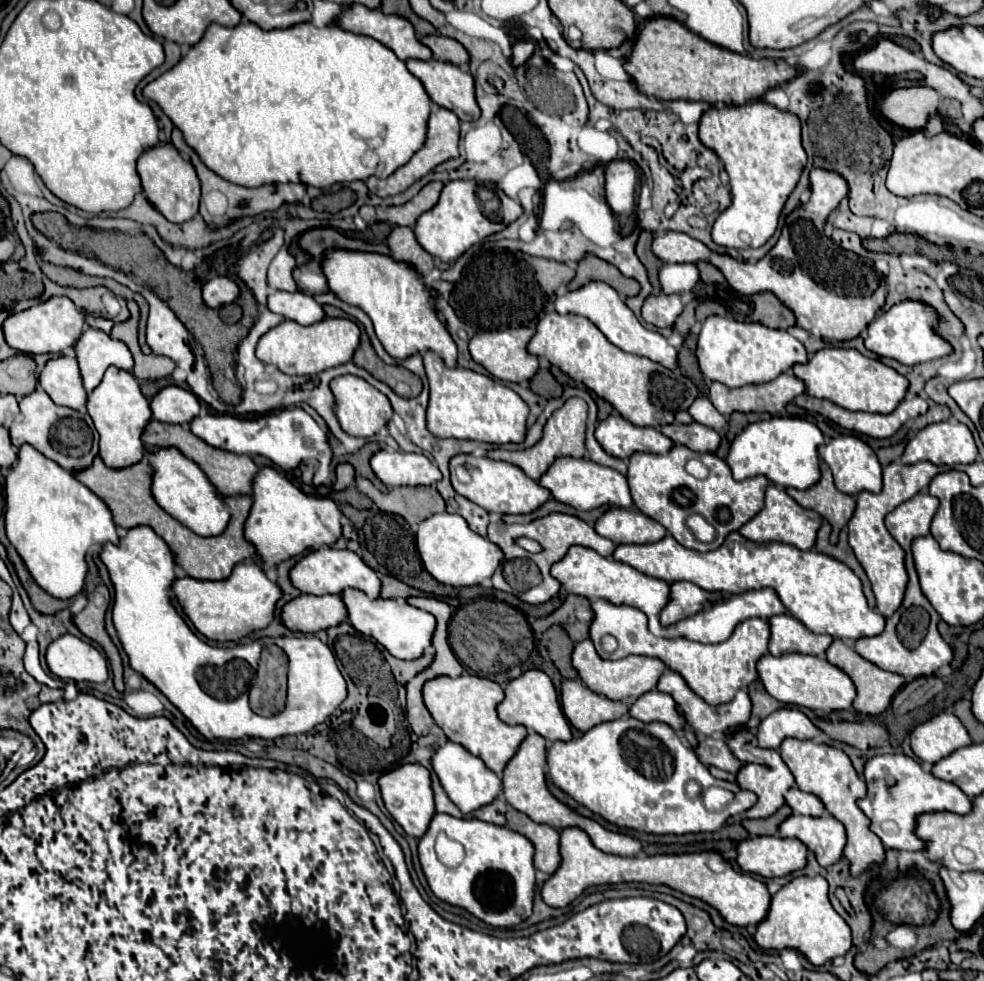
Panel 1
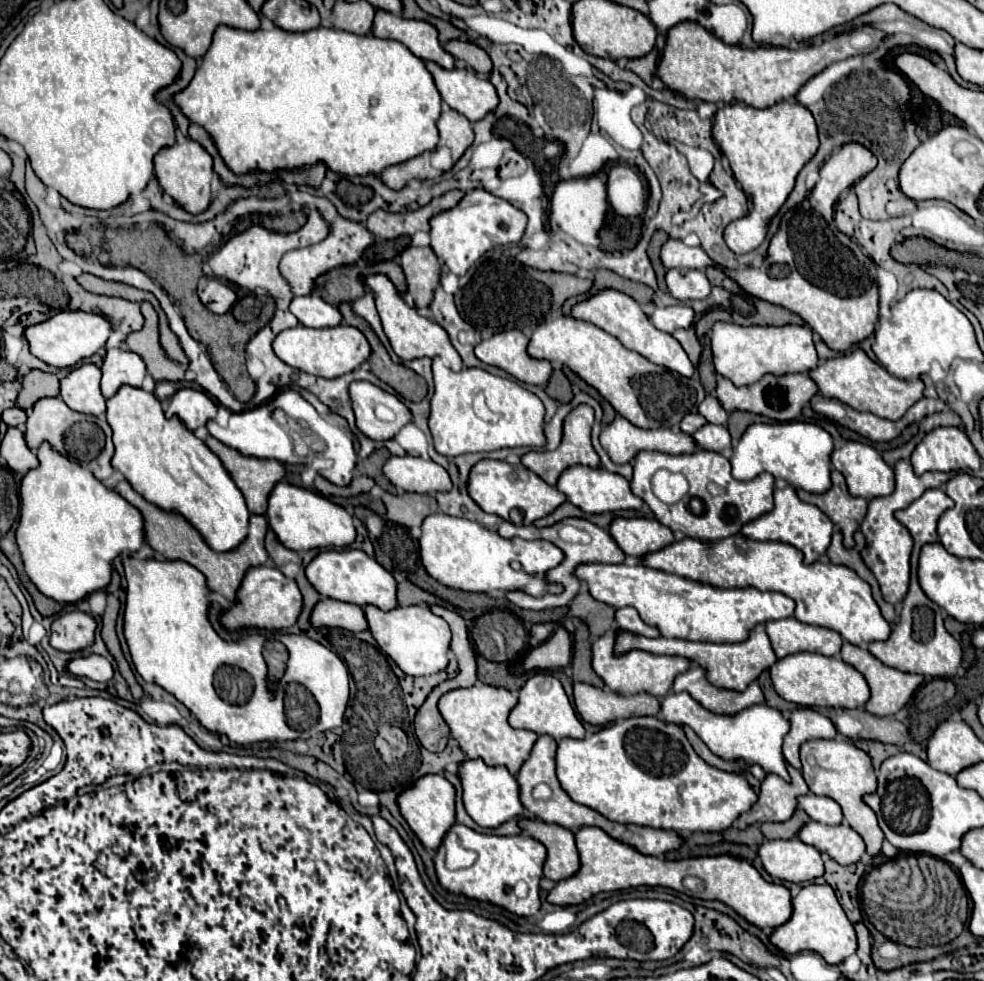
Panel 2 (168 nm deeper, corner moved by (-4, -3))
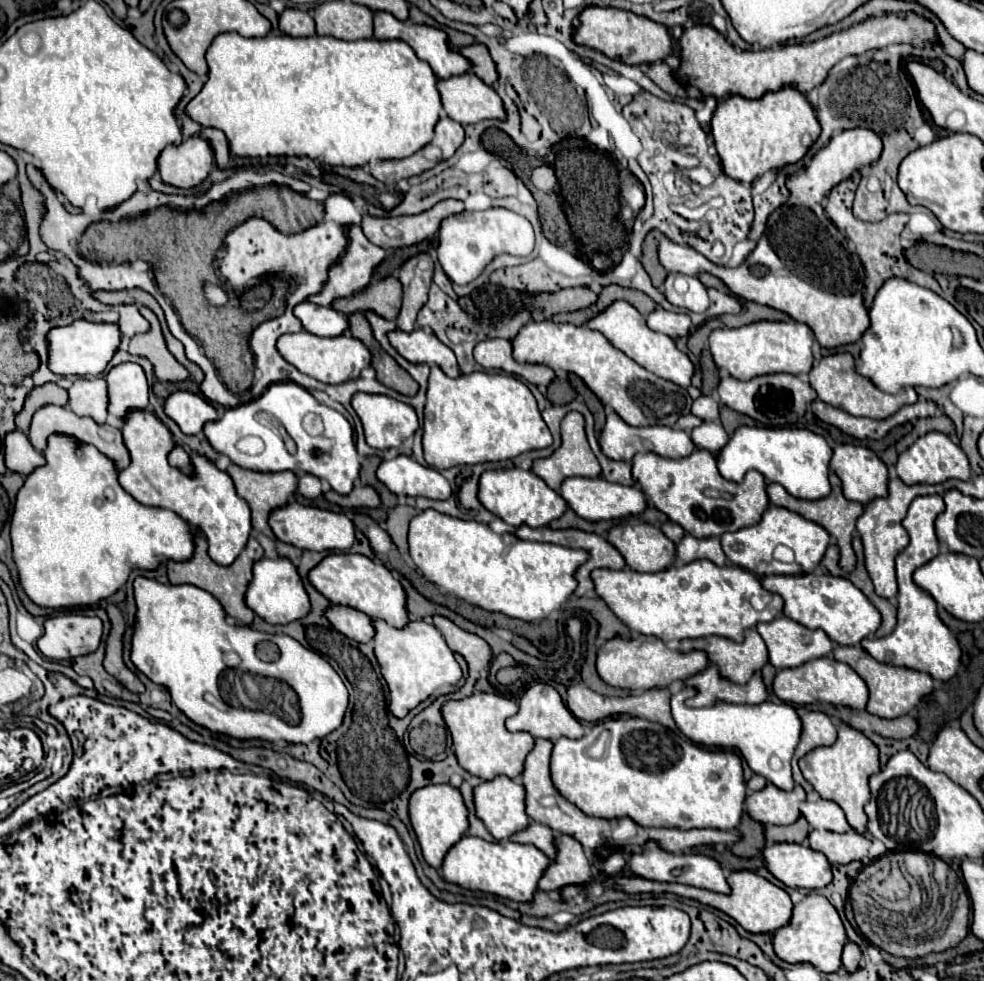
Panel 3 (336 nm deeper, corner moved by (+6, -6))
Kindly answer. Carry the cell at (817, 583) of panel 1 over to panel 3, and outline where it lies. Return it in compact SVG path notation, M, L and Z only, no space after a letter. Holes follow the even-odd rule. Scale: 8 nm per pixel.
M797 573L797 575L763 575L761 585L783 597L785 617L807 627L823 629L833 643L839 645L859 645L861 639L869 637L881 625L879 611L869 603L869 599L845 577L825 575L825 573Z

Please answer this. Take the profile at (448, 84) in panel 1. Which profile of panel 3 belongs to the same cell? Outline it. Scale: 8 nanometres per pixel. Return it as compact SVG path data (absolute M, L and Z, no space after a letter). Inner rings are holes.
M471 71L449 79L439 79L437 89L447 117L463 127L483 119L505 119L505 109L495 89L485 85Z

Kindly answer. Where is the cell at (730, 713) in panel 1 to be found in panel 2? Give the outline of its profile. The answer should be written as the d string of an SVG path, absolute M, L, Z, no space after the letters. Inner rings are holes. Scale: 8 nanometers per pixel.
M693 664L687 672L679 674L673 684L675 692L689 692L701 706L715 714L735 714L743 708L749 708L753 704L765 702L765 696L757 682L751 682L747 690L727 690L717 688L707 680L705 670L699 664Z

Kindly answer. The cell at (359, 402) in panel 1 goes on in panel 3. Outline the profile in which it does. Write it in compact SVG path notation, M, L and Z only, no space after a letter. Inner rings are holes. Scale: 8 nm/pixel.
M355 393L351 399L351 405L355 409L355 413L359 415L361 423L363 423L363 431L365 431L365 439L367 445L375 447L375 449L391 449L391 447L401 447L401 443L405 439L409 439L417 427L419 427L419 419L417 413L413 411L413 407L391 399L387 395L371 395L371 393Z

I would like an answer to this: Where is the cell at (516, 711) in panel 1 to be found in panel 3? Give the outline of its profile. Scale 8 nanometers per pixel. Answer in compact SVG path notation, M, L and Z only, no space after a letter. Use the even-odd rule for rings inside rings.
M533 683L521 697L519 701L519 711L505 721L505 727L509 731L527 731L533 737L543 737L549 741L557 741L559 737L569 737L569 739L579 739L583 735L583 725L571 711L567 711L561 695L547 683Z

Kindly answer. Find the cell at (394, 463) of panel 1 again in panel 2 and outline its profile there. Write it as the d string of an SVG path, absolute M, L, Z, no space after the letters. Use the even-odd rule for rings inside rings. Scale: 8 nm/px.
M391 456L385 466L385 476L396 490L403 492L449 492L451 478L447 470L433 460L415 456Z

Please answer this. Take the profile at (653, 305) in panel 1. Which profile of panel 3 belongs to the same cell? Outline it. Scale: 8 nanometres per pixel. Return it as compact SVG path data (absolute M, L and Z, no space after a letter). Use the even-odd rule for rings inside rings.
M657 307L647 317L647 327L657 331L657 333L665 333L671 339L677 339L677 337L689 335L691 319L687 313L673 313L673 311L665 311L665 309Z

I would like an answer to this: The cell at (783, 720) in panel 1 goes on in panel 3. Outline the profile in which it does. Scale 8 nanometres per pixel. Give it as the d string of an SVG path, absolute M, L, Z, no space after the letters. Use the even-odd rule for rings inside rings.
M815 711L801 713L801 741L799 741L793 761L791 761L795 783L799 783L801 787L807 787L807 783L797 767L797 759L801 759L807 751L811 751L815 747L831 745L835 739L837 739L837 729L825 713L815 713Z

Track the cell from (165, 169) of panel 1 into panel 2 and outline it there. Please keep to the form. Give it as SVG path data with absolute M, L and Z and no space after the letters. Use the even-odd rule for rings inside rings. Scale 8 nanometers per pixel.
M187 140L183 144L173 144L169 148L163 148L155 156L155 176L161 184L161 188L173 196L175 202L179 202L187 212L199 214L203 212L211 202L211 178L213 178L213 160L207 154L207 150L195 142Z

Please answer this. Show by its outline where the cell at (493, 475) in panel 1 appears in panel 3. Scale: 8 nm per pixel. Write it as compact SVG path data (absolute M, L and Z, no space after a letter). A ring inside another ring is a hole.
M523 469L483 471L481 479L479 479L477 497L487 511L491 511L493 515L497 515L499 519L503 519L505 523L509 523L513 527L519 527L521 523L525 523L529 527L543 527L543 525L551 523L553 519L561 517L563 511L567 509L567 503L559 493L549 489L545 485L545 481L539 479L537 475L533 475L531 471L523 471Z

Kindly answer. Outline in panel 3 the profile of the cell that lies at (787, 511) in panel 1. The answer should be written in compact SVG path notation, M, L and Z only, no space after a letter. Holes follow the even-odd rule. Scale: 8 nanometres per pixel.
M769 505L761 517L761 521L757 525L751 525L751 527L743 527L735 533L725 533L725 555L727 559L733 563L733 565L739 565L739 567L745 567L757 575L771 575L771 573L783 573L783 575L793 575L793 573L799 573L799 571L805 571L805 573L811 573L825 549L829 545L829 533L805 519L803 515L791 511L791 509L785 509L785 507L777 507L777 505ZM777 545L787 545L793 549L795 553L795 561L793 563L781 563L773 557L773 551ZM735 547L741 547L741 549L735 549Z

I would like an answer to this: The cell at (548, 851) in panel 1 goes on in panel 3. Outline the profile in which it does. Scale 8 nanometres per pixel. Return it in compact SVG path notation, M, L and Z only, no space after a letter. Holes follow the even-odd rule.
M559 835L553 839L557 855L545 869L543 877L539 879L541 891L559 891L571 883L591 883L593 873L589 871L589 861L581 843L577 843L569 835Z

